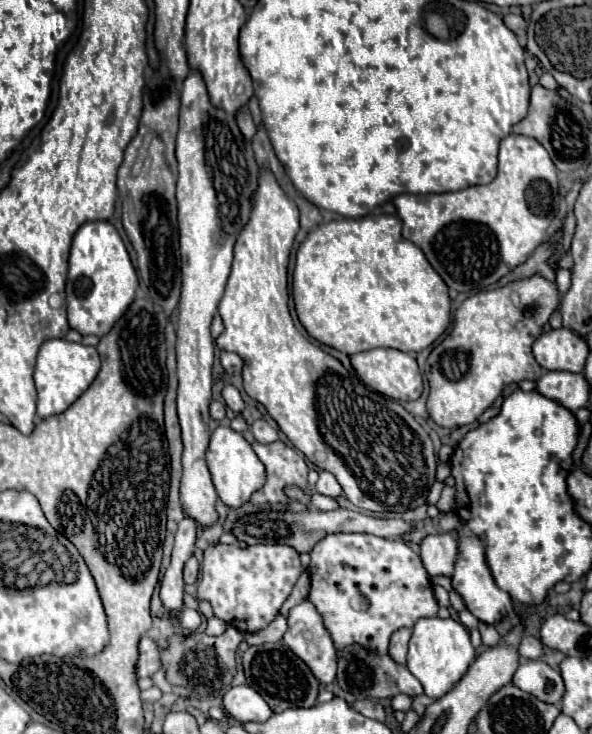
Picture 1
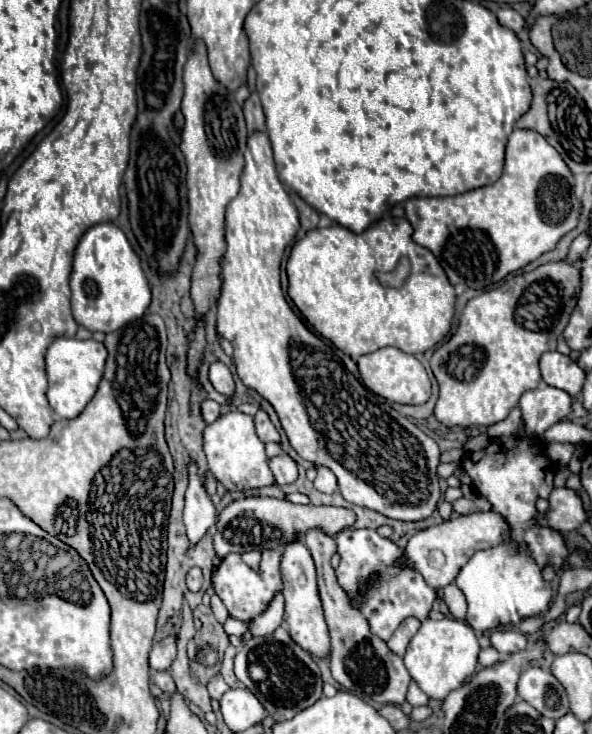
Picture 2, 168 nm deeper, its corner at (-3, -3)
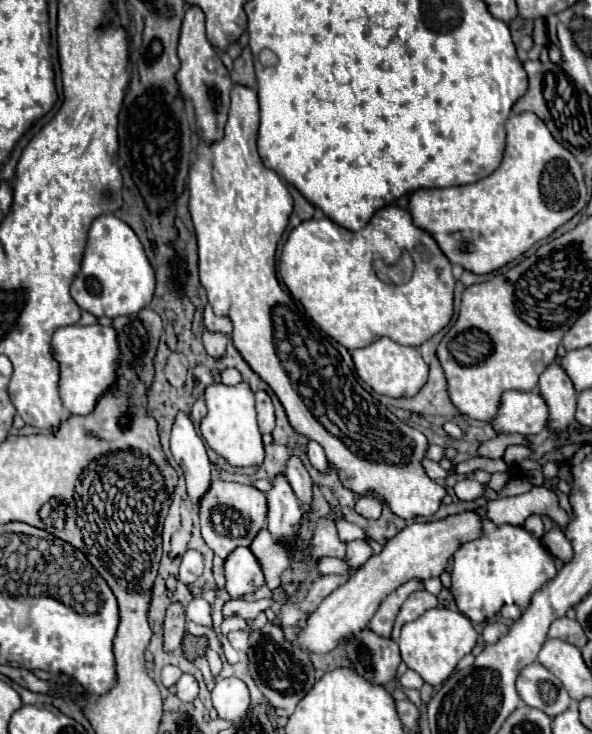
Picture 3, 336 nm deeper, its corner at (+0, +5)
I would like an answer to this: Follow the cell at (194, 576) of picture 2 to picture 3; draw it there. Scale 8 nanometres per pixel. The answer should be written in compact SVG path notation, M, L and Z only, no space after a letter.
M189 549L183 555L183 563L181 563L181 569L179 569L179 579L185 585L193 585L195 579L201 577L201 573L203 573L203 557L201 557L199 551Z

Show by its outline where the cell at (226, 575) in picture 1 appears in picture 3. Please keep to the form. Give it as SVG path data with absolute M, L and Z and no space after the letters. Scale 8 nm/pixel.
M237 547L225 559L225 591L231 597L245 597L265 585L263 569L249 547Z

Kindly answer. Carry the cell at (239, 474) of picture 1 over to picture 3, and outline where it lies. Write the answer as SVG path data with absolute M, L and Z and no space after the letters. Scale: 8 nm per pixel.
M223 383L209 385L205 389L207 415L203 417L199 429L201 435L219 457L223 457L231 467L259 467L265 459L265 447L261 441L261 431L255 417L255 399L247 383L227 387Z

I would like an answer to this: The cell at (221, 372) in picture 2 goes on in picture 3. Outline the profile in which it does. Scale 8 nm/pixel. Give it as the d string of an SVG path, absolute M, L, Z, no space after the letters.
M203 333L203 345L207 349L207 355L213 359L223 359L225 355L225 345L227 345L227 337L223 333Z

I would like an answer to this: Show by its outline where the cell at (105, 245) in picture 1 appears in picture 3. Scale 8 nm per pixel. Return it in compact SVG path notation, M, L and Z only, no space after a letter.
M99 215L89 229L81 271L71 283L75 303L95 317L133 315L149 305L155 291L155 275L147 261L141 241L133 229L115 215Z

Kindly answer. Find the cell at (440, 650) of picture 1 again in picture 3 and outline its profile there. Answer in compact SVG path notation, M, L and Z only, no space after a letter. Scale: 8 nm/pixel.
M435 607L435 609L425 611L413 623L405 623L397 643L401 649L403 663L409 669L417 671L425 683L437 687L445 679L449 679L449 675L455 671L457 663L467 653L471 653L471 649L477 643L477 631L473 629L471 621L465 615L461 615L459 611L451 611L447 607Z

